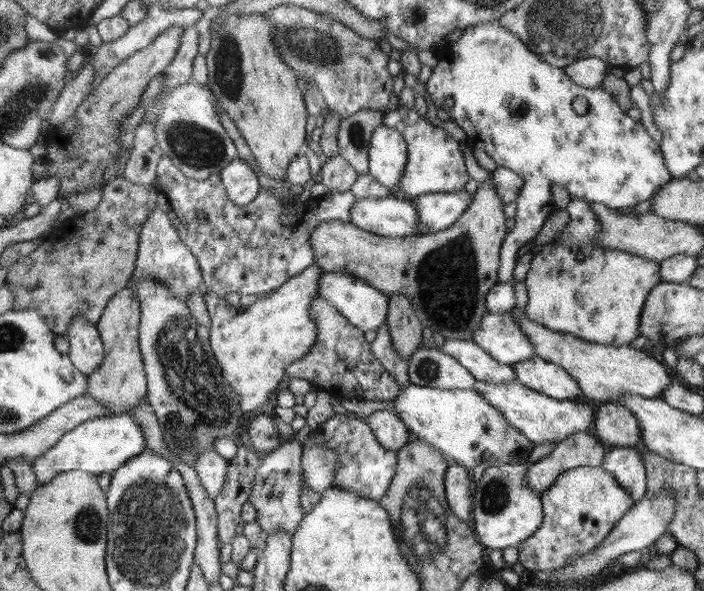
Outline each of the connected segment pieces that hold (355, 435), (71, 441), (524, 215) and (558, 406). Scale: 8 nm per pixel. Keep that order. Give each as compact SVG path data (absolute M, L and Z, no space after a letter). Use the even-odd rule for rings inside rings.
M349 414L335 415L316 430L312 430L312 437L316 443L324 443L324 447L336 451L336 456L340 459L340 466L336 468L336 476L332 480L334 486L351 490L361 497L375 501L380 500L387 493L394 477L396 464L400 460L396 451L388 450L378 443L370 425L362 419Z
M120 413L111 417L98 417L66 431L48 452L38 456L32 464L38 485L48 484L61 472L81 470L95 475L113 472L128 459L146 448L146 435L137 419Z
M496 20L468 27L457 42L445 41L438 46L436 67L432 67L425 88L438 110L448 110L448 122L455 122L467 134L466 140L474 142L473 148L485 150L498 167L508 168L523 179L524 184L515 201L515 225L507 232L500 250L498 284L514 280L516 262L520 260L518 251L538 236L548 216L556 211L552 184L566 188L571 196L588 204L604 204L604 207L617 210L649 200L672 179L659 144L640 121L633 120L618 105L614 95L602 86L584 88L574 83L563 67L544 62ZM576 96L587 98L587 113L578 114L572 108Z
M476 380L472 389L478 391L492 407L496 407L508 423L536 445L559 443L566 436L576 432L591 432L594 425L594 410L589 405L579 403L577 400L550 398L526 387L518 380L506 382L506 384L488 384L488 382Z

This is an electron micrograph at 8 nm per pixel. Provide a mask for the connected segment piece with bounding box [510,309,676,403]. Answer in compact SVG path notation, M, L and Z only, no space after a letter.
M513 309L512 315L518 319L520 327L526 331L534 351L540 358L560 365L580 385L582 394L604 403L614 403L624 392L648 398L660 398L664 388L676 382L674 371L642 349L630 345L598 344L582 340L570 333L553 331L526 317L524 312Z

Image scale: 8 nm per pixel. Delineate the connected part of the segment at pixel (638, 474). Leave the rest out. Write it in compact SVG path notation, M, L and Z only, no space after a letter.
M633 447L612 448L604 454L604 462L600 466L614 475L616 481L620 483L620 487L624 487L632 495L632 501L638 502L645 497L647 488L646 467L644 467L644 461L642 461L642 452L638 452L638 449L636 450Z

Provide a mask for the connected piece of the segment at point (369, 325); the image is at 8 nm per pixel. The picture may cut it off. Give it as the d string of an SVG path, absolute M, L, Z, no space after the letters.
M323 272L318 294L342 313L350 324L364 333L368 330L376 331L377 328L380 328L380 324L387 324L388 296L382 291L372 288L364 280L338 272Z

